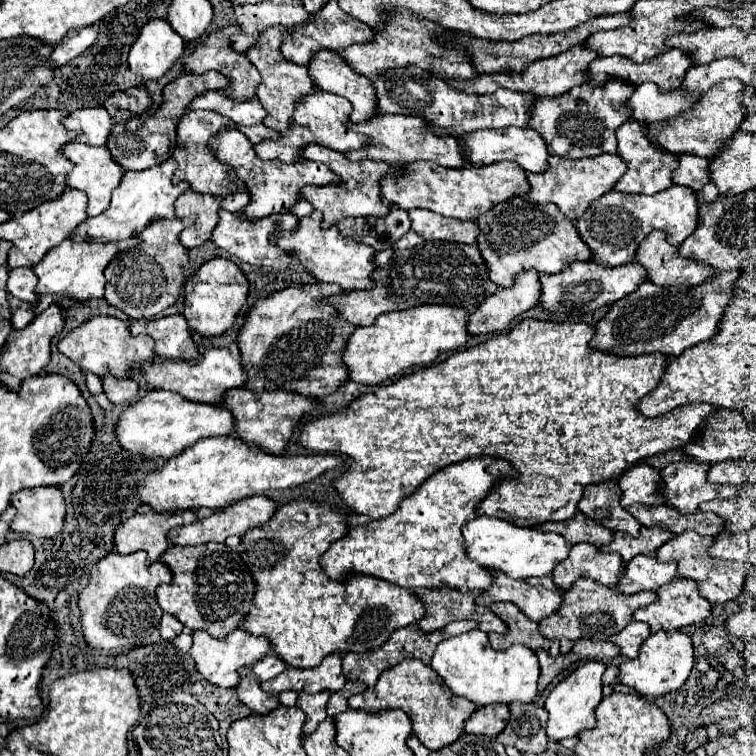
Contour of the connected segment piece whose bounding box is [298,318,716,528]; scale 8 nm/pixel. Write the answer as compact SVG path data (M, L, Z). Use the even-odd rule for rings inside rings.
M526 318L504 336L494 336L494 338L486 340L484 344L472 346L464 352L454 352L452 356L448 356L440 364L434 364L430 368L422 368L418 372L412 372L412 374L400 378L398 382L394 382L390 386L382 386L376 392L364 394L358 400L354 400L348 408L340 410L338 414L318 416L318 418L306 422L302 426L302 434L300 434L298 442L304 448L314 450L314 452L338 452L338 454L346 454L346 456L352 458L350 470L344 472L344 476L340 480L334 480L334 486L350 508L354 508L360 514L368 514L370 518L384 518L388 514L394 514L394 510L398 510L404 496L410 496L430 474L446 468L448 464L454 464L454 462L460 462L460 460L466 460L466 458L474 458L474 456L496 456L496 458L508 460L520 472L520 476L516 480L504 480L504 482L496 484L492 488L492 494L488 494L484 498L484 502L480 504L478 514L500 518L500 520L506 520L514 526L524 526L524 528L532 528L532 526L538 526L538 524L548 522L548 520L560 520L560 522L570 520L578 512L578 502L582 500L586 486L600 484L604 480L618 480L620 474L628 466L634 466L636 462L640 462L648 456L684 448L686 442L694 442L694 434L698 434L698 430L702 428L702 422L706 422L706 418L710 414L714 414L714 410L716 410L710 404L688 404L688 406L682 406L678 410L672 410L670 414L664 414L664 416L658 416L658 418L646 418L638 410L638 402L644 398L644 394L652 392L658 386L658 380L662 380L664 370L668 366L668 356L664 356L660 352L642 354L642 356L616 356L616 354L600 352L600 350L594 350L590 346L590 340L592 340L594 334L596 334L596 328L592 324L586 324L586 322L556 322L556 320Z

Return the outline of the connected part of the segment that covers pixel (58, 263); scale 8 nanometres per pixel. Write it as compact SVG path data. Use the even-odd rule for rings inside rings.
M138 236L130 238L130 240L122 240L122 242L74 242L74 240L66 240L60 246L54 246L54 250L50 250L50 254L46 254L42 258L42 262L38 262L34 266L34 274L38 276L38 286L36 286L36 294L58 294L58 296L68 296L68 298L76 298L76 300L90 300L90 298L102 298L104 296L104 270L110 264L110 260L122 252L128 250L132 246L136 246L140 242Z

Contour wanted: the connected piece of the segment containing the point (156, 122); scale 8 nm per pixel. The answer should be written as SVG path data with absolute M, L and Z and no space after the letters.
M206 72L206 74L182 74L178 76L174 82L170 82L164 88L164 102L160 106L160 110L150 116L144 118L140 122L140 116L128 120L128 122L120 122L112 126L110 132L110 140L106 142L106 148L112 152L114 160L124 168L124 170L146 170L152 168L156 164L162 164L164 160L168 160L174 152L178 134L176 134L176 126L182 118L182 114L188 112L190 102L198 96L204 94L208 90L224 90L230 86L230 80L220 74L220 72Z

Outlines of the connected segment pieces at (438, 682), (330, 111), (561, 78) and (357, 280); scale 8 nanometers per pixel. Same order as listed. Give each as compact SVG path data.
M406 660L406 662L400 662L398 666L384 670L374 688L368 688L366 692L348 698L348 704L350 708L362 708L370 713L377 713L383 709L404 710L414 724L416 738L428 750L440 750L456 742L464 730L464 722L476 710L474 702L452 694L450 688L442 682L442 678L438 678L438 674L434 674L430 666L418 660Z
M318 90L316 94L304 98L302 102L298 102L294 116L292 116L292 128L282 132L280 140L266 140L254 146L256 154L260 160L280 160L286 164L294 164L302 160L302 150L308 144L320 144L326 146L330 150L338 150L338 152L350 152L350 150L360 150L362 146L370 144L370 138L364 138L362 134L354 132L352 128L348 128L348 118L350 118L350 102L338 94L330 94L330 92L322 92Z
M584 44L572 46L570 50L558 54L558 56L550 56L550 58L542 58L532 62L524 72L496 72L496 74L482 74L476 76L472 82L458 82L458 80L446 80L450 86L464 90L468 94L494 94L498 88L508 88L508 90L516 90L516 92L532 92L536 96L560 96L568 90L572 90L574 86L582 84L588 78L588 64L598 58L598 54L594 50L590 50Z
M312 212L306 218L300 218L300 224L294 232L282 232L276 238L276 244L284 250L292 250L298 254L298 260L304 264L304 268L320 282L334 282L342 286L344 290L370 290L374 288L372 272L376 270L374 256L376 250L372 246L366 246L364 242L354 242L350 238L344 238L336 226L322 228L322 214Z

